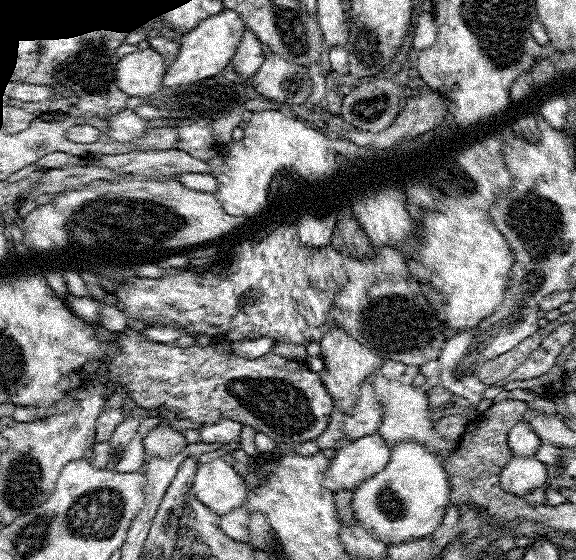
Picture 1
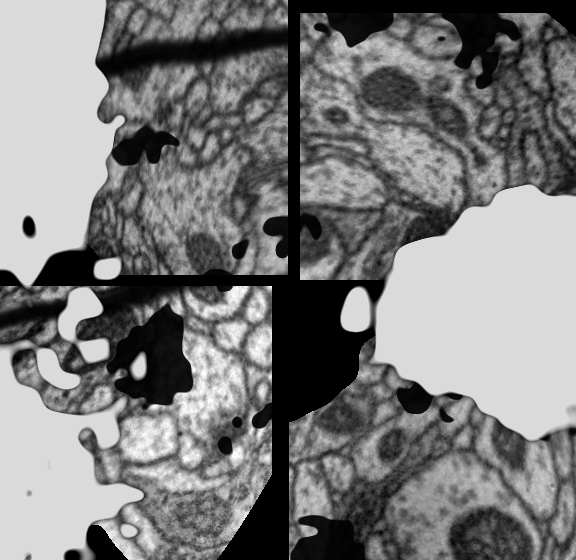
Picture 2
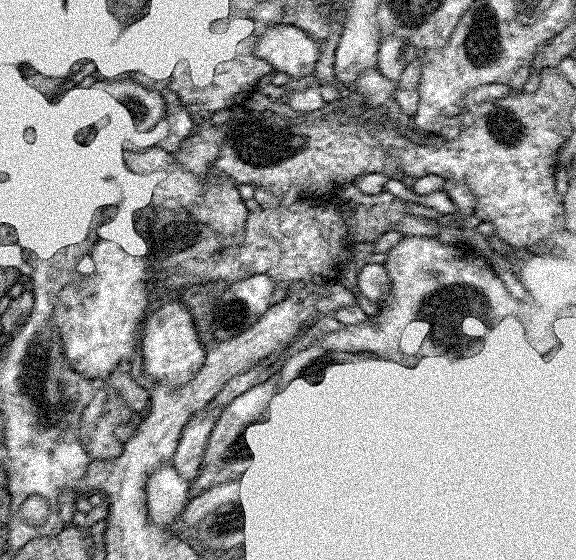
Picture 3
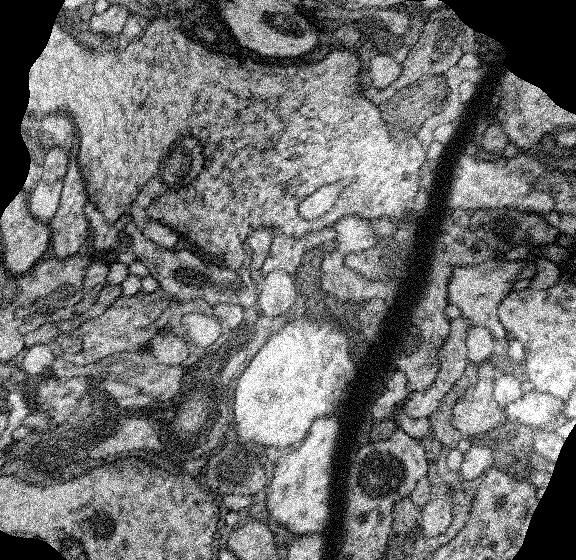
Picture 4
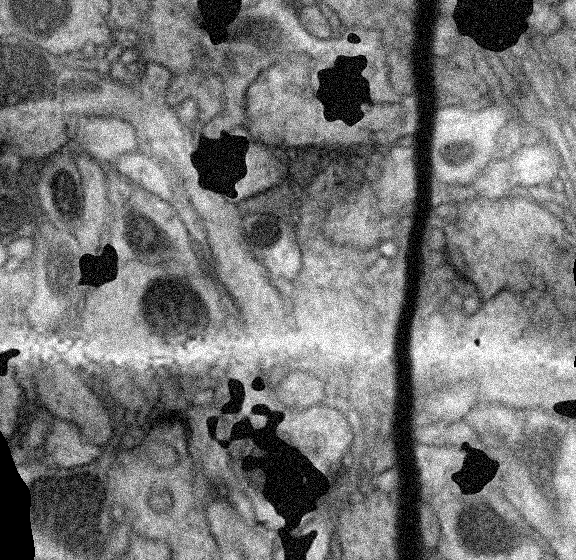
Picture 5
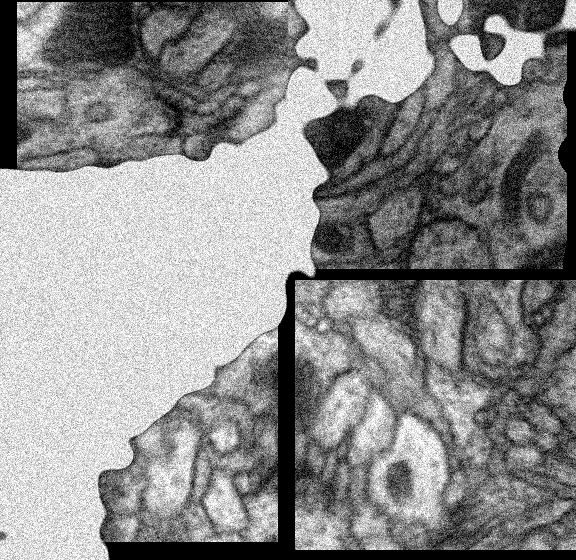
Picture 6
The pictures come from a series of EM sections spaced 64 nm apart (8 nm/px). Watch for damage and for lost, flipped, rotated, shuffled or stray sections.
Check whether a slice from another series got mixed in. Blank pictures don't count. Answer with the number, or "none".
4

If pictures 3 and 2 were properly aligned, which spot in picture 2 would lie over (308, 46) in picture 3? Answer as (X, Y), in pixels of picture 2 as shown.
(128, 450)

